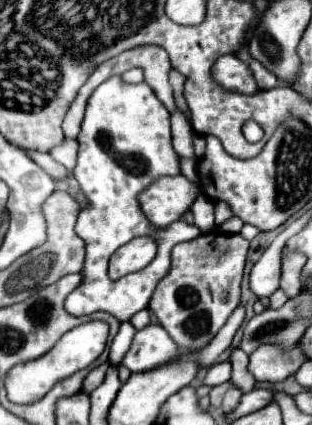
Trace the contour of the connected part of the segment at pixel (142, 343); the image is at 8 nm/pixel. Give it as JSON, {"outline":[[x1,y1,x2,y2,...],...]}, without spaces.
{"outline":[[149,324,135,334,131,348,127,350,121,364,131,372,149,372,153,368,179,360,181,356,183,352,175,346,163,326]]}

